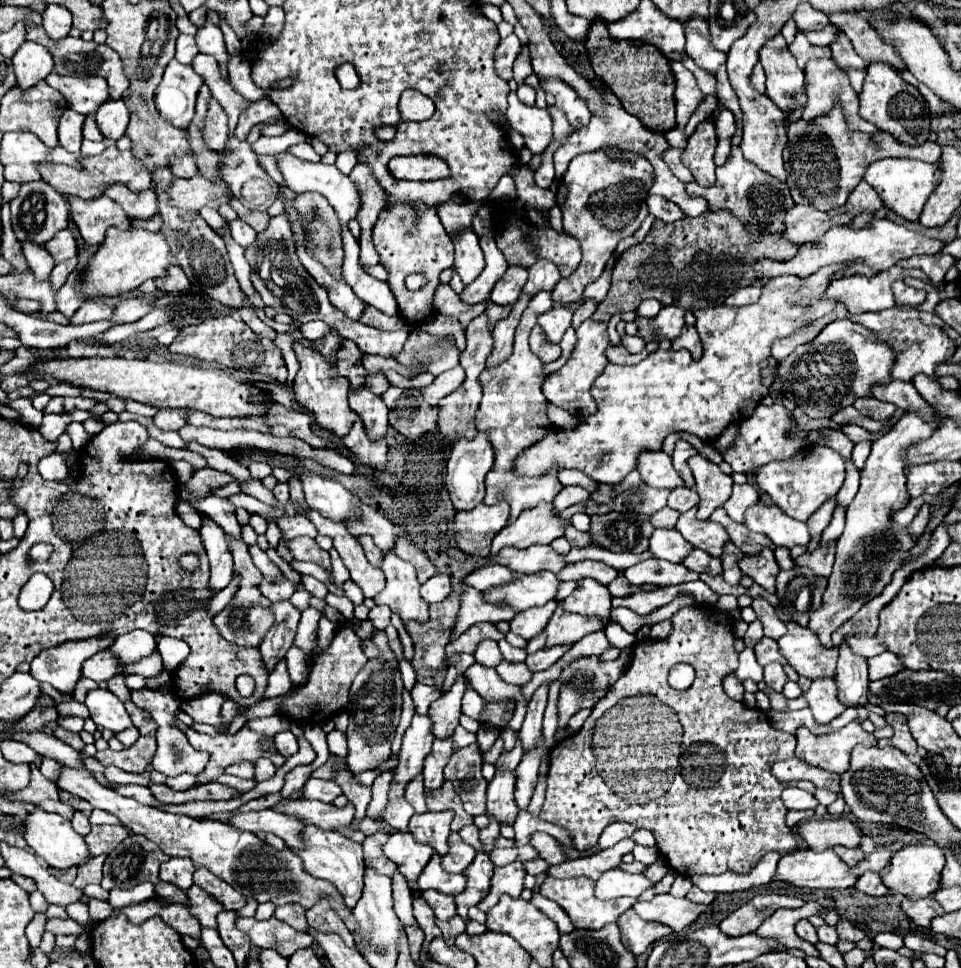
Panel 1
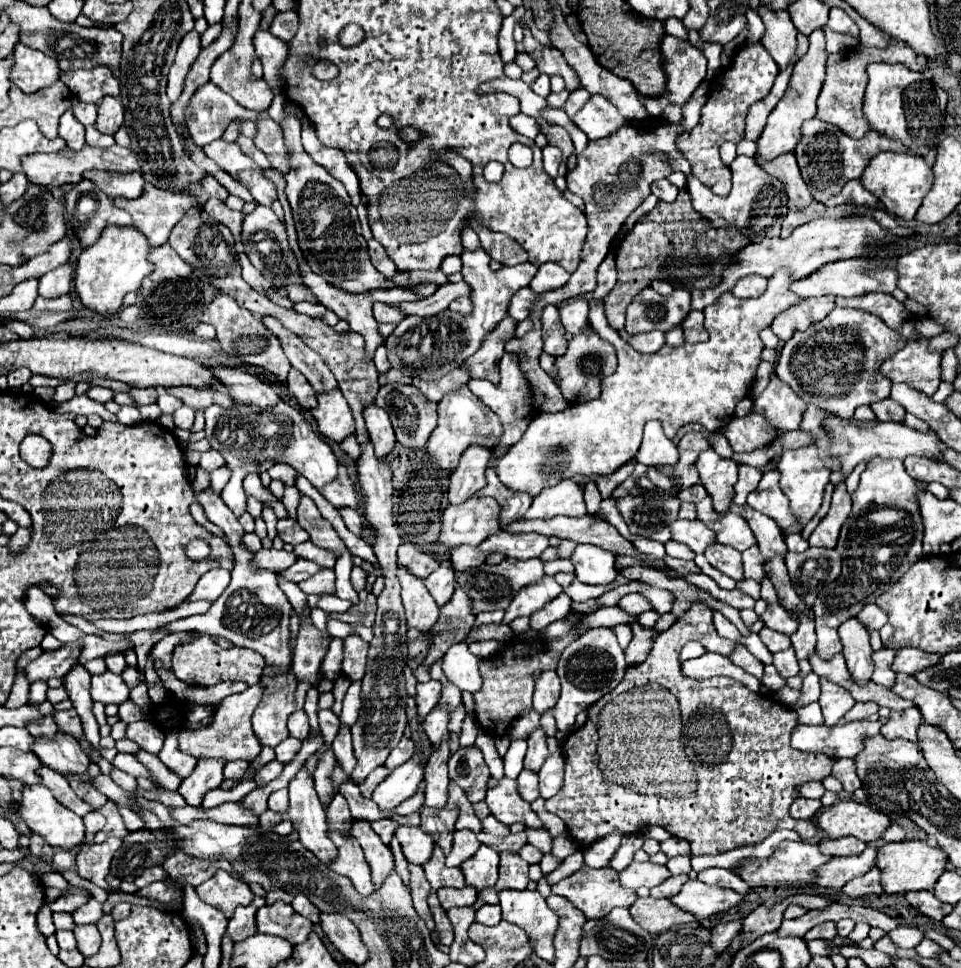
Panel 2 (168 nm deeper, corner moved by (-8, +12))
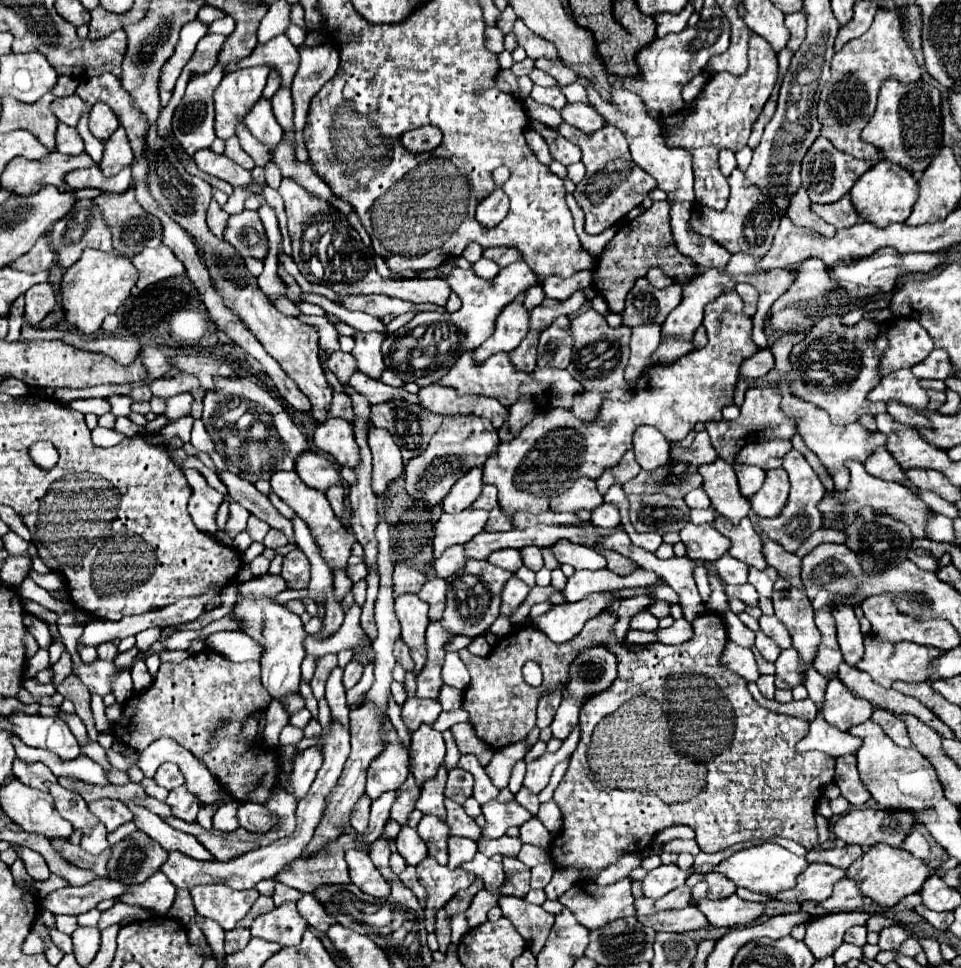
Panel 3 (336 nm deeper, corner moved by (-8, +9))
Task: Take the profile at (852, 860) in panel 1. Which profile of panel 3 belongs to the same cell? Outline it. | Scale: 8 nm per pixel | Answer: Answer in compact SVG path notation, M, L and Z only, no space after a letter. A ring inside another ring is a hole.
M845 844L845 846L835 846L835 848L813 848L807 852L809 862L825 862L833 864L839 868L849 868L855 860L863 856L863 848L857 844Z

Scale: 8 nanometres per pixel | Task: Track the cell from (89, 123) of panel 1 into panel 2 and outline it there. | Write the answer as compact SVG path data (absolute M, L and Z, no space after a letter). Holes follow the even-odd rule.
M75 101L73 103L73 115L79 123L83 125L93 125L95 119L97 119L97 105L91 105L91 103L83 103L83 101Z

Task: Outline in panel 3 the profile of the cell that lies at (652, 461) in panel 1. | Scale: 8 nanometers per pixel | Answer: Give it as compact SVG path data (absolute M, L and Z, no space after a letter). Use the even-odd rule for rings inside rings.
M639 426L633 434L635 458L643 470L655 470L669 462L669 440L653 426Z

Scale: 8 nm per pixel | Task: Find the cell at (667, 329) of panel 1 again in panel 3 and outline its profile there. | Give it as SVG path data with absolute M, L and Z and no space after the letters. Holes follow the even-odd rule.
M639 278L627 296L623 324L629 328L645 324L661 326L669 312L681 304L681 300L681 284L675 282L669 288L657 290L647 278Z

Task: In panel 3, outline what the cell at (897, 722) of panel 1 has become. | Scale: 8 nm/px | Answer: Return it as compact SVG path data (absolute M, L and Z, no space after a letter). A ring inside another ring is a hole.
M875 710L873 716L871 716L873 722L877 722L883 732L897 744L897 746L903 746L903 748L909 748L911 746L911 740L907 736L907 728L905 728L905 722L895 716L895 714L889 714L887 710Z

